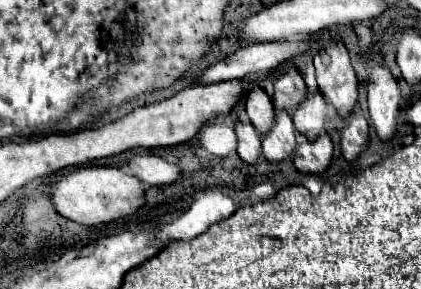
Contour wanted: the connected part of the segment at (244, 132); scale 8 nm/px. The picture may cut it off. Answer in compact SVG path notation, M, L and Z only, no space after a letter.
M235 123L237 133L237 153L245 163L255 163L261 155L261 139L251 123Z

